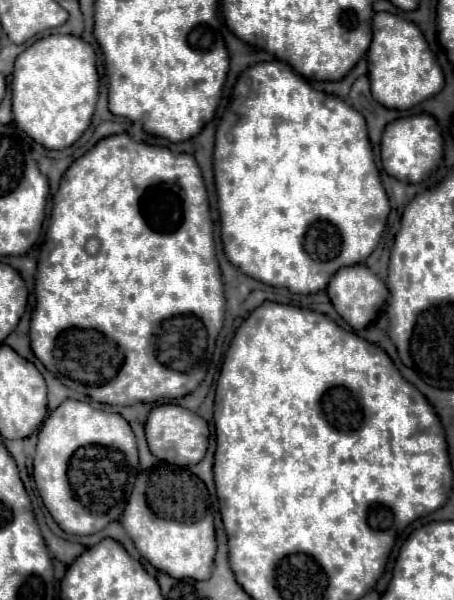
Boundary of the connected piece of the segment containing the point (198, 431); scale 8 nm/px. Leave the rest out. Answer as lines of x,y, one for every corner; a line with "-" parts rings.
180,405
154,407
150,411
150,417
148,417
144,429
146,429
146,439
148,439
150,451
158,459
174,463
178,467
188,467
188,465
200,463
208,451
208,439
210,439
208,423
200,415
188,411

